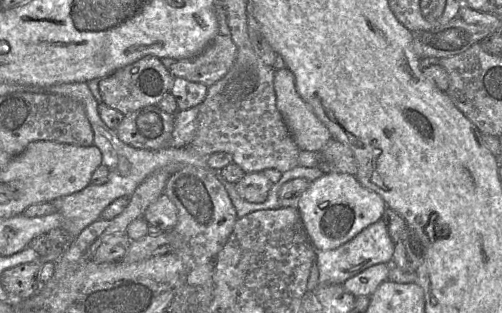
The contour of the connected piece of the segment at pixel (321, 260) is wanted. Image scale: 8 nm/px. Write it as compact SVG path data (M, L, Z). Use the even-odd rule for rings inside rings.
M382 219L367 226L348 242L332 250L316 250L316 262L319 268L320 284L342 284L348 278L366 268L380 264L392 263L394 242L392 241Z

